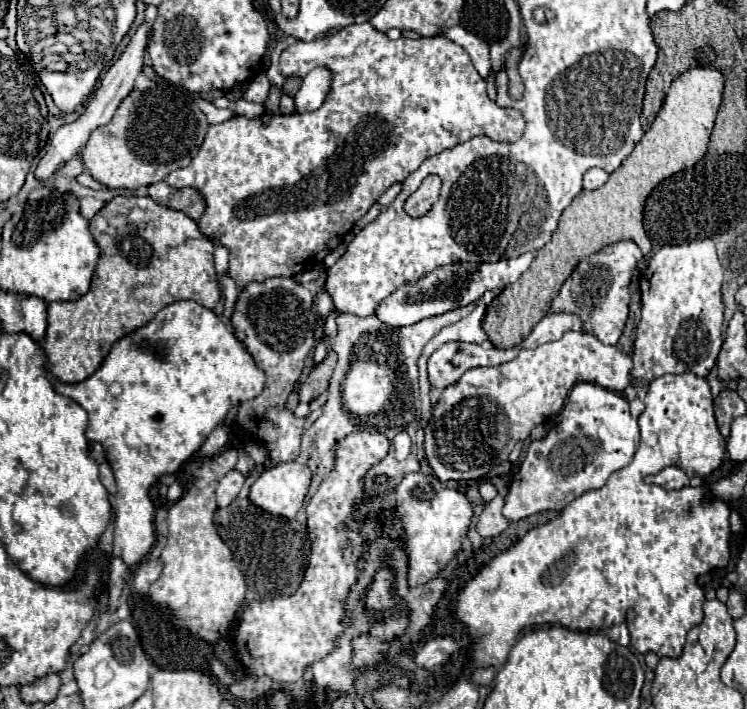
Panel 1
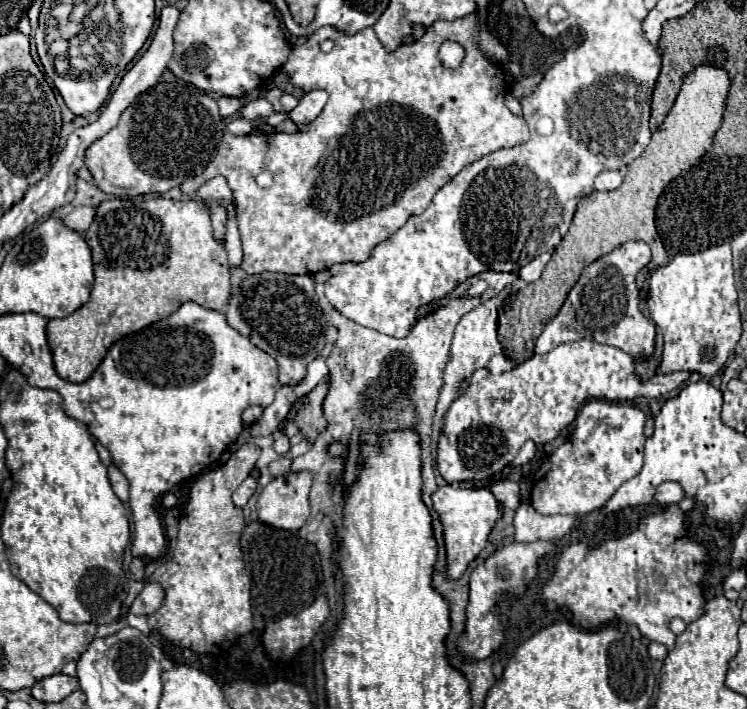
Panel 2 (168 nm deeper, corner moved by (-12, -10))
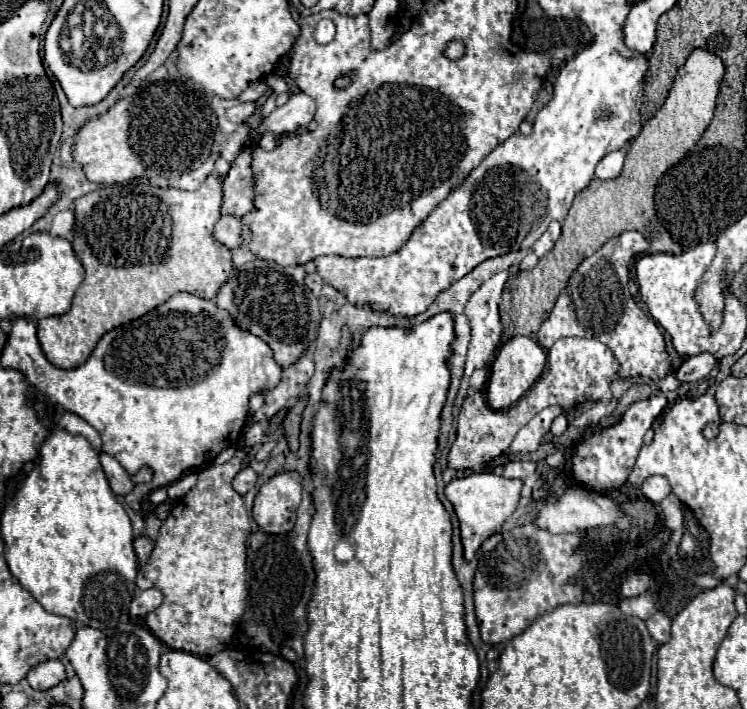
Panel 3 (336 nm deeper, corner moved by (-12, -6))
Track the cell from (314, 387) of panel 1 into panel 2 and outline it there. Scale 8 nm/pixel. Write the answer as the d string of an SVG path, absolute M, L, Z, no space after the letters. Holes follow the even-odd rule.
M324 380L310 394L306 394L302 408L296 412L294 422L300 428L300 432L306 436L308 442L314 442L318 432L326 428L326 420L322 414L322 402L324 402L326 392L328 392L328 380Z

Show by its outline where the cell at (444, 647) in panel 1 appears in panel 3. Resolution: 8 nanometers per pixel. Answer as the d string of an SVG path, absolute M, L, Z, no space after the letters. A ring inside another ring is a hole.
M526 524L526 526L520 526L520 528L512 528L508 532L502 532L502 534L494 534L490 536L478 550L478 570L476 570L476 576L474 576L474 606L476 606L476 620L478 620L478 626L480 626L480 636L482 636L482 642L486 644L500 644L500 642L508 642L512 640L516 634L524 632L538 614L544 614L544 612L550 612L554 610L558 604L578 604L582 600L582 588L580 586L574 586L574 584L568 584L568 578L576 576L582 572L582 564L586 562L586 552L584 548L580 548L582 544L582 538L584 534L550 534L542 528L536 528L534 524Z

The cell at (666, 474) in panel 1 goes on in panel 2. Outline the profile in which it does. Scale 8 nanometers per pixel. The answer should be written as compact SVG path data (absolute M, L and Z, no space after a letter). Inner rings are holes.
M662 482L654 492L654 500L658 504L676 504L682 498L684 498L684 490L676 482Z

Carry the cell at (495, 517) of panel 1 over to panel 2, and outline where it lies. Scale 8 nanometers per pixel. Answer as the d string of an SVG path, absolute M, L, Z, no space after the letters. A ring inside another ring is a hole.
M522 502L514 516L514 536L518 542L536 542L536 540L560 540L572 530L578 530L580 516L544 516L534 510L532 504Z

